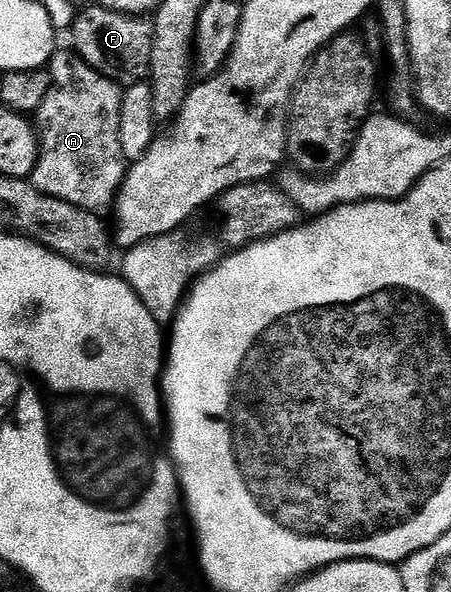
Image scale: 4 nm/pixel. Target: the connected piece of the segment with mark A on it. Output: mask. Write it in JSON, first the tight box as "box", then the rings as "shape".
{"box":[31,50,127,213],"shape":[[[54,50],[47,64],[49,88],[43,105],[35,113],[35,126],[39,136],[37,164],[31,176],[35,189],[67,201],[84,211],[105,213],[117,202],[117,190],[125,179],[127,160],[119,141],[119,117],[121,116],[122,88],[112,79],[103,77],[72,50]]]}

